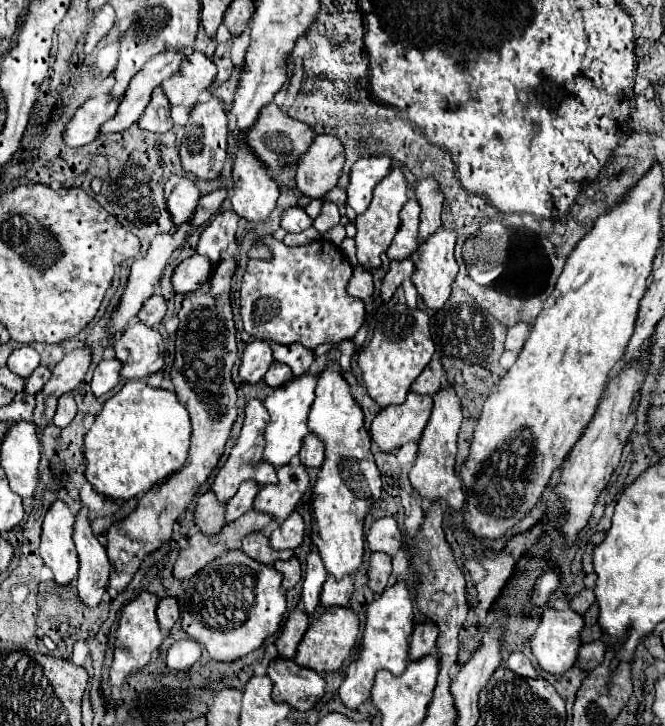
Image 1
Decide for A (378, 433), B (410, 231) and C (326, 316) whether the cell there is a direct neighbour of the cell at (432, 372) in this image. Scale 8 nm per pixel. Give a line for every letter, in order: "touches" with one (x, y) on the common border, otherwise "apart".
A: touches (420, 393)
B: apart
C: apart

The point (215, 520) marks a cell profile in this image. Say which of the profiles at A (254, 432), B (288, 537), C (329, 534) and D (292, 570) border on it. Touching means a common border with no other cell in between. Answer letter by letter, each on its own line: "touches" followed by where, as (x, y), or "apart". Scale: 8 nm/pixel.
A: touches (216, 497)
B: apart
C: apart
D: apart

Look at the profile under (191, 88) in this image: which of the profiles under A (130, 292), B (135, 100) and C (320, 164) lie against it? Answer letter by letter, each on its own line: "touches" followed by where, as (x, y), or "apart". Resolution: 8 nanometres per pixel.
A: apart
B: touches (177, 72)
C: apart

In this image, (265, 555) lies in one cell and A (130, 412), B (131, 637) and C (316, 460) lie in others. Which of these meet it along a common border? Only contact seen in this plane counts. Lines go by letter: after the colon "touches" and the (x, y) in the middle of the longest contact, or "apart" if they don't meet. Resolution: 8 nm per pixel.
A: apart
B: apart
C: apart

